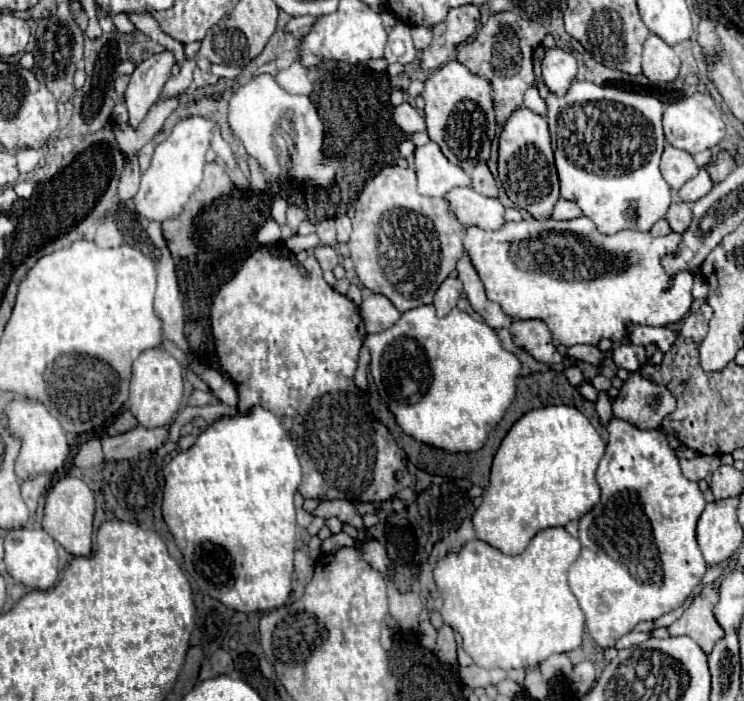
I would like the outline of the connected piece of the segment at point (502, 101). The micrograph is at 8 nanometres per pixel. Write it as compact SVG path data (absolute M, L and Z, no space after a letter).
M494 13L478 31L472 43L466 43L458 49L456 59L462 61L474 75L484 77L492 83L494 111L498 125L506 123L506 117L522 105L524 91L534 83L534 67L532 67L532 51L546 37L546 29L536 21L520 19L514 13Z

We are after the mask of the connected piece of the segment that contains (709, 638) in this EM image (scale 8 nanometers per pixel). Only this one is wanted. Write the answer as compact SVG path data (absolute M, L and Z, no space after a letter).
M706 585L702 593L692 601L692 605L682 613L682 617L668 627L668 633L672 637L680 635L692 637L708 655L716 645L716 641L724 637L724 629L720 627L720 623L712 613L716 603L718 603L718 589L714 585Z

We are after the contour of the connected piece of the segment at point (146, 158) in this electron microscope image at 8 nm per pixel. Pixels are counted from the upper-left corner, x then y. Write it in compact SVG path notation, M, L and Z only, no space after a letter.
M148 143L148 145L144 145L142 149L140 149L140 155L138 155L138 163L140 163L140 171L144 173L146 169L148 169L148 165L150 165L150 159L152 159L152 151L154 151L154 145L152 143Z

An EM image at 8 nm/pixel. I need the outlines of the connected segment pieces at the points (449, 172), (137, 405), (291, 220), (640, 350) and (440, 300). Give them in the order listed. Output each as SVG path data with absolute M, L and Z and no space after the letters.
M434 141L422 145L414 153L418 191L426 197L446 197L454 187L468 187L470 177L454 163L450 163Z
M162 347L146 349L132 367L132 381L130 381L130 399L128 407L134 413L134 417L140 421L140 425L152 427L164 427L172 421L172 417L178 413L182 403L184 383L182 383L182 367L180 363Z
M290 205L290 207L288 207L288 227L290 227L292 231L296 231L298 225L300 225L304 219L306 219L306 215L304 215L304 211L302 211L300 207L296 207L296 205Z
M620 343L612 349L612 359L616 367L622 367L626 371L638 371L646 361L644 355L646 355L644 347L634 343Z
M448 277L444 279L444 283L440 285L440 289L434 295L434 307L436 307L436 315L438 317L446 317L454 307L456 301L462 295L462 283L456 277Z

